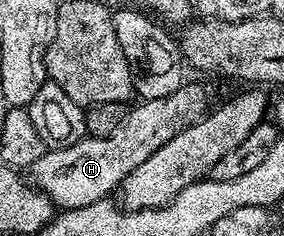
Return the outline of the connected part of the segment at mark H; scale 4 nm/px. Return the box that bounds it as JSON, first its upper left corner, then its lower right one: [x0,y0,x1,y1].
[30,80,209,210]

